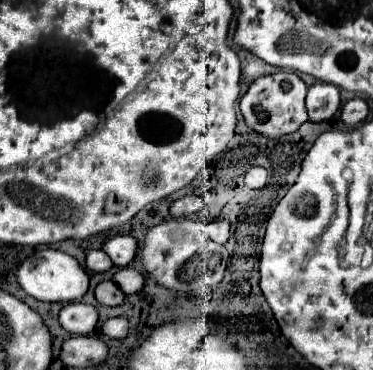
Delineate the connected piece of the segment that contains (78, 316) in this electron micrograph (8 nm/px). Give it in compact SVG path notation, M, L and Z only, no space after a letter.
M83 302L65 304L59 312L59 324L71 334L91 334L97 328L97 308Z

